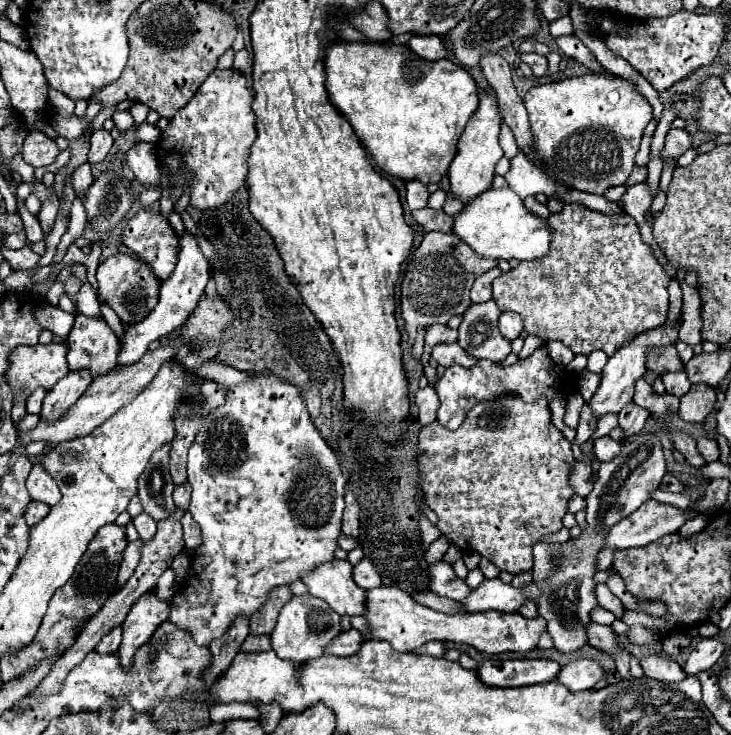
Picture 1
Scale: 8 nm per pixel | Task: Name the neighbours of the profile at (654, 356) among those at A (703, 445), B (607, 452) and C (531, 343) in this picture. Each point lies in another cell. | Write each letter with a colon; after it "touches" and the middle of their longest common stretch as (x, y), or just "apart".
A: apart
B: apart
C: apart

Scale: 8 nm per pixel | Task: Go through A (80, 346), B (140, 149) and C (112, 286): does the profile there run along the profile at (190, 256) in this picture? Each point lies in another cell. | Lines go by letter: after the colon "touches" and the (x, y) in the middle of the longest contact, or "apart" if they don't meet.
A: touches (118, 353)
B: apart
C: touches (150, 311)

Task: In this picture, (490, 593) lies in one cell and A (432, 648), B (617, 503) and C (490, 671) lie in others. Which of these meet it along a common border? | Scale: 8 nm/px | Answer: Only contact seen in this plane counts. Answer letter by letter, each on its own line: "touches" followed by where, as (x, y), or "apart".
A: apart
B: touches (537, 589)
C: apart

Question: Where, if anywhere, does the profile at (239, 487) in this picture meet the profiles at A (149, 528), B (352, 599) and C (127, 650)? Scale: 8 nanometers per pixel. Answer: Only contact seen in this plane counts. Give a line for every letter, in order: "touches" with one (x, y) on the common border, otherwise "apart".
A: apart
B: touches (317, 567)
C: touches (168, 611)

